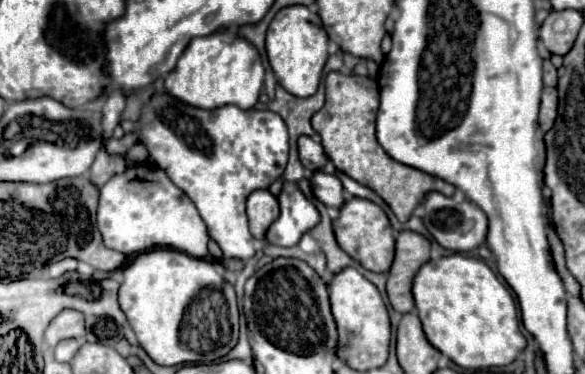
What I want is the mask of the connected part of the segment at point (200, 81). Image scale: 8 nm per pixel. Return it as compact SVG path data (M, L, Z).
M227 31L197 37L177 61L175 71L165 77L165 89L171 97L191 107L211 111L223 105L237 105L247 111L255 107L263 91L261 57L253 45L231 37Z

